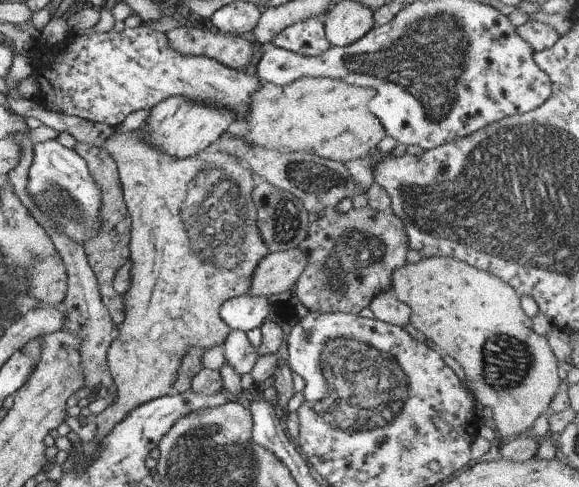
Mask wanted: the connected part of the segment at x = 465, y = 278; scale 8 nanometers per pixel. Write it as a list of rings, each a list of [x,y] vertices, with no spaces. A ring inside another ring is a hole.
[[[433,256],[427,258],[420,258],[416,263],[406,263],[403,267],[395,269],[391,273],[391,289],[397,299],[410,307],[410,322],[419,331],[421,331],[428,340],[428,343],[432,347],[436,347],[442,354],[447,354],[453,361],[457,361],[457,365],[464,371],[464,376],[469,379],[469,390],[475,401],[480,403],[482,407],[487,407],[491,411],[491,421],[495,423],[494,428],[497,434],[501,437],[505,435],[518,436],[521,433],[529,432],[533,421],[539,417],[539,415],[545,415],[551,412],[549,408],[549,401],[557,392],[557,386],[560,384],[560,379],[557,376],[557,360],[553,356],[553,353],[547,345],[547,338],[537,335],[532,330],[531,318],[527,317],[523,313],[520,305],[520,296],[517,295],[516,291],[505,281],[499,279],[491,273],[485,273],[484,270],[477,269],[473,265],[467,265],[463,261],[459,261],[456,258]]]

